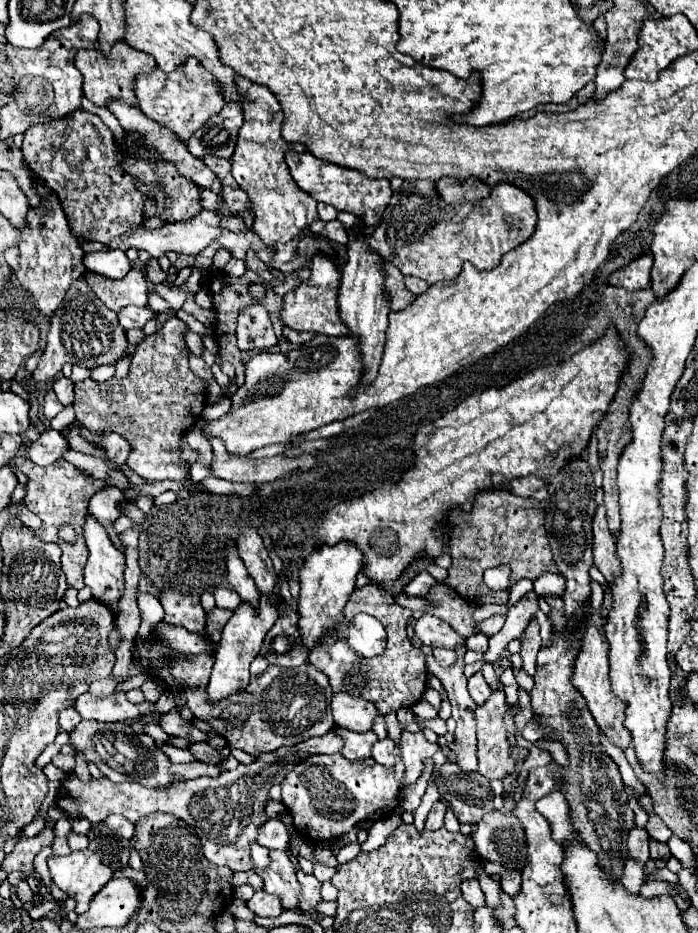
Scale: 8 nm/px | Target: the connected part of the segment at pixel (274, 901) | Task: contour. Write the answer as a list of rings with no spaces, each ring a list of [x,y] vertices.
[[[258,890],[248,902],[246,906],[250,908],[250,912],[254,912],[256,916],[280,916],[282,914],[282,904],[276,896],[264,892],[264,890]]]

